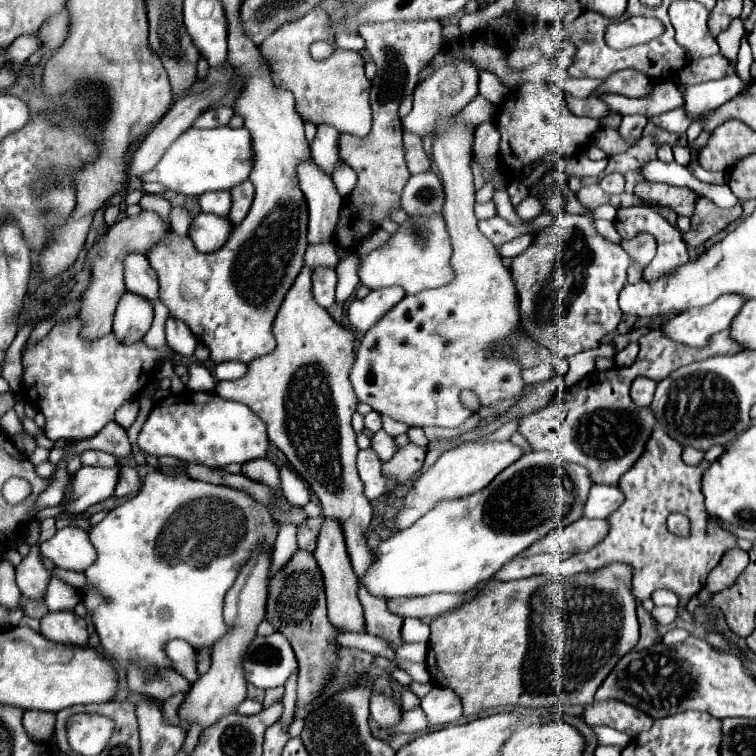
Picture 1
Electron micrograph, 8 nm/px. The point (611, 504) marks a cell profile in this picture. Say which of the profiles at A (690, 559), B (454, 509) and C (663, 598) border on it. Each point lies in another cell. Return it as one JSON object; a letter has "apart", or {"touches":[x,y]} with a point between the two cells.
{"A":{"touches":[621,501]},"B":{"touches":[586,500]},"C":"apart"}

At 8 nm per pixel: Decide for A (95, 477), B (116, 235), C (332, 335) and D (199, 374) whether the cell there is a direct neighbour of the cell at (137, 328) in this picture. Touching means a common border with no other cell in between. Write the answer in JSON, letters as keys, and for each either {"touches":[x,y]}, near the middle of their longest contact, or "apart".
{"A":"apart","B":{"touches":[115,310]},"C":"apart","D":"apart"}

